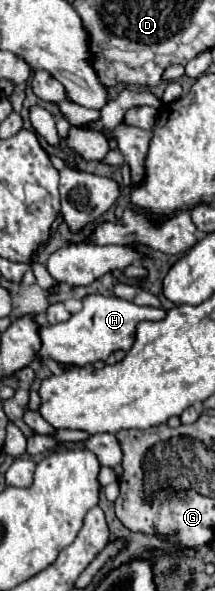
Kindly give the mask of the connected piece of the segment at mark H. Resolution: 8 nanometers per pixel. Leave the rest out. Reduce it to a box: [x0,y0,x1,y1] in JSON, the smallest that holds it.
[38,294,166,366]

